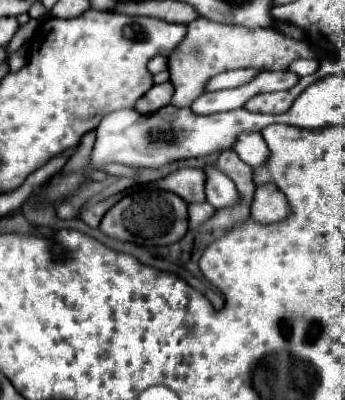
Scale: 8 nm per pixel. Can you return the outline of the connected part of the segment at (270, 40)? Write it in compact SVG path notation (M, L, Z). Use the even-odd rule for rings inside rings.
M195 19L187 25L185 39L169 55L169 81L175 87L171 105L191 107L191 103L205 93L211 77L229 69L287 69L291 61L301 57L303 47L299 41L285 37L275 29L245 29L237 25L221 25L215 21Z

